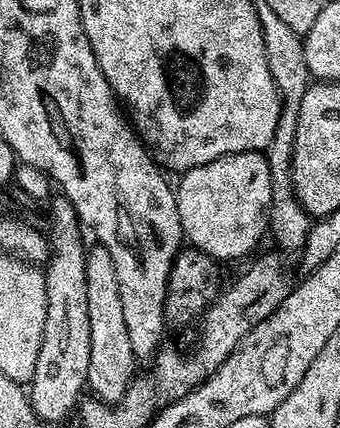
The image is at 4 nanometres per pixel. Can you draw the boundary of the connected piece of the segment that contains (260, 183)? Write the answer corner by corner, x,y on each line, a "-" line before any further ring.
238,152
232,156
218,156
213,162
190,168
178,177
175,188
177,214
181,218
183,235
194,247
212,258
239,256
259,234
259,223
264,223
265,213
272,203
271,168
263,152

